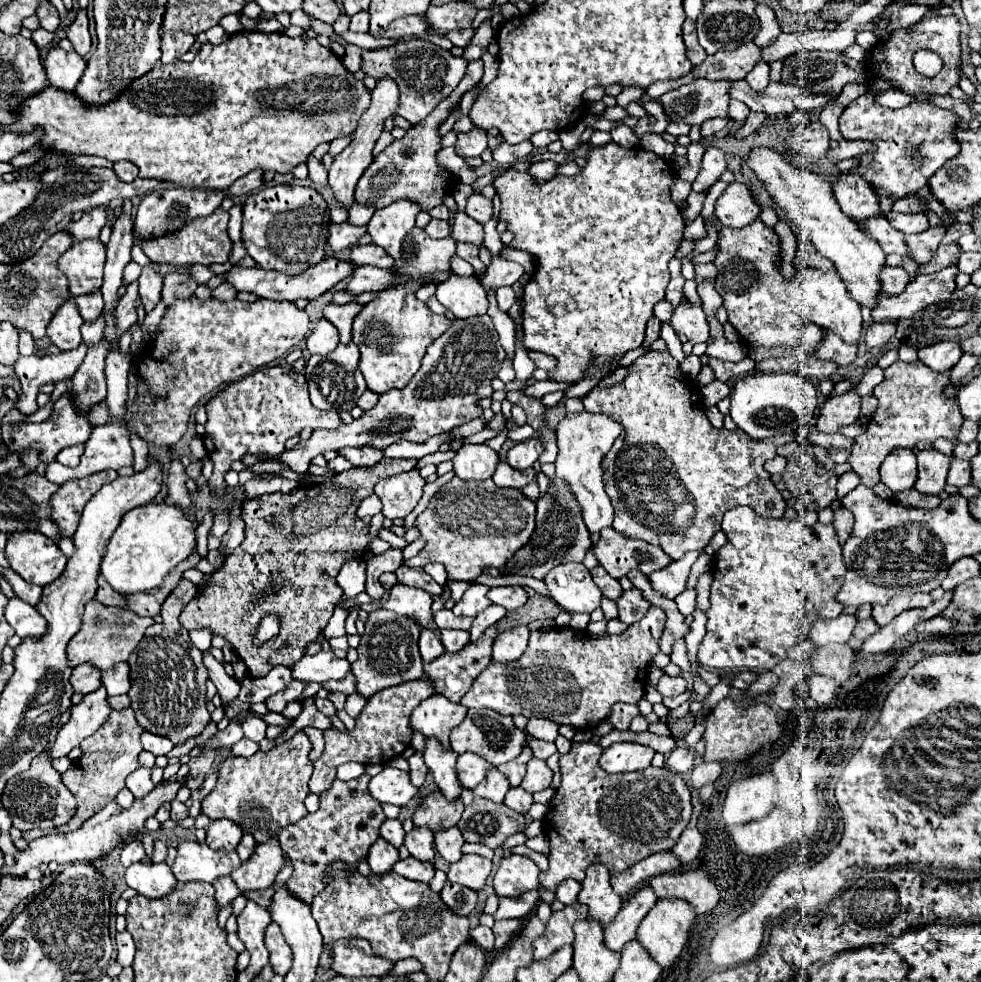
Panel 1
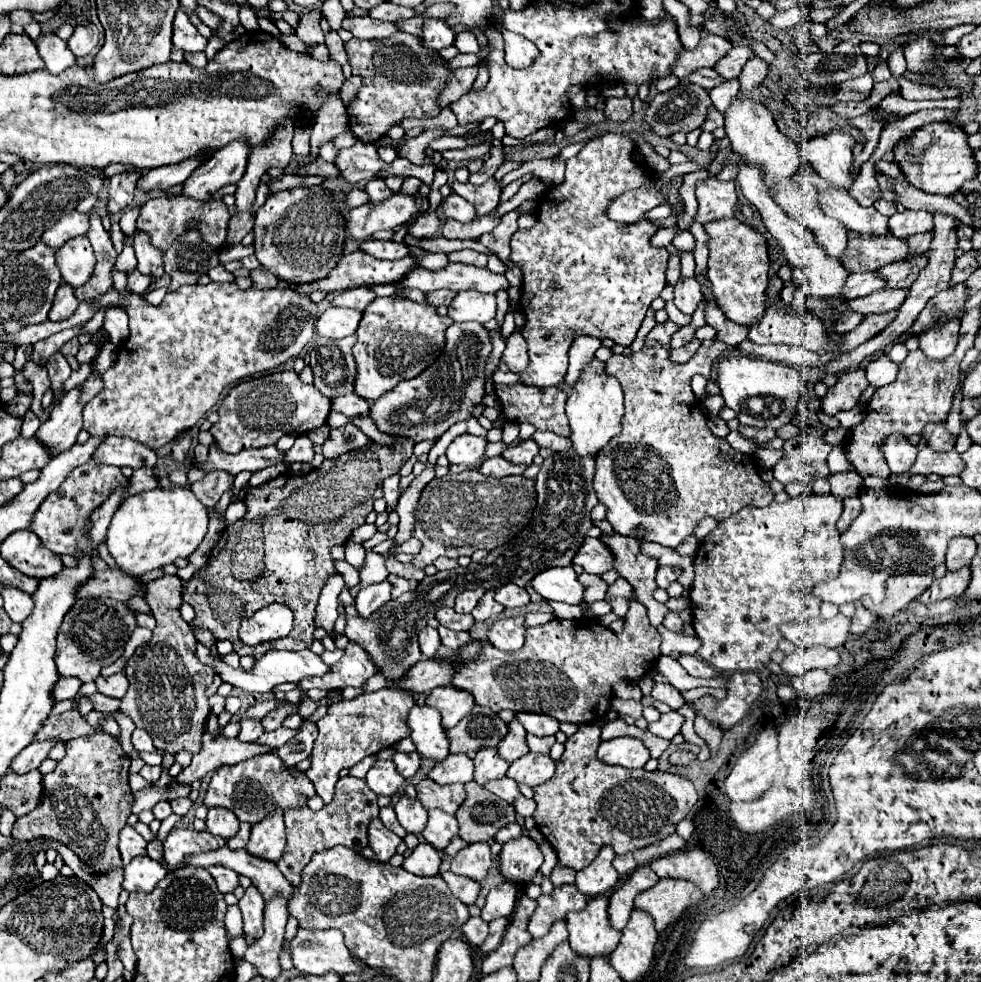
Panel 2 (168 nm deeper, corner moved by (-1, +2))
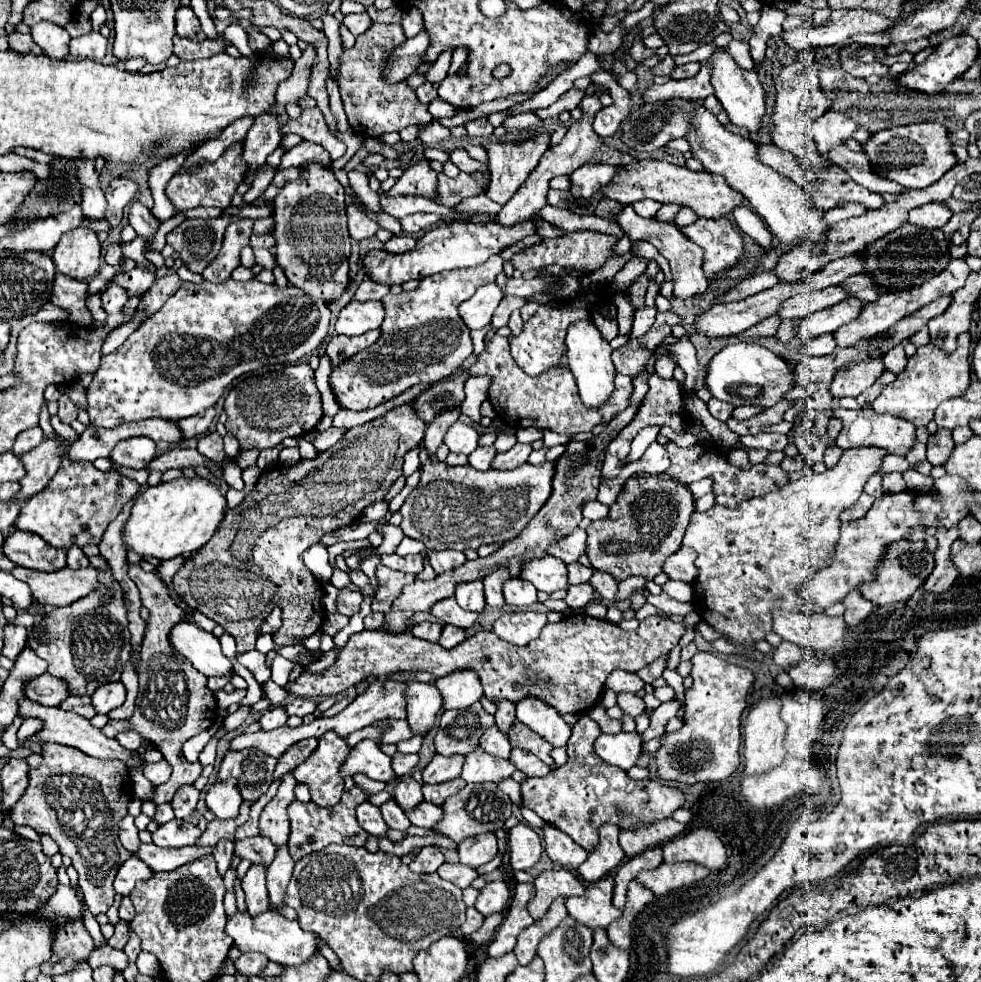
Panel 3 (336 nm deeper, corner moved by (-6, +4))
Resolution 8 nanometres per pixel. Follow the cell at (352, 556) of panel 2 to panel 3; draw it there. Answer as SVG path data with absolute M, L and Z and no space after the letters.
M378 566L376 576L380 582L380 588L372 600L372 610L380 612L380 614L388 614L390 606L394 604L394 600L402 592L402 588L414 580L414 574L390 570L386 566Z

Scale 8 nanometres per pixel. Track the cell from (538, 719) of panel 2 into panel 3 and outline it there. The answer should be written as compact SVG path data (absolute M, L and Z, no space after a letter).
M522 698L522 702L516 702L516 718L548 740L554 748L566 746L570 738L570 724L566 724L564 718L540 698Z

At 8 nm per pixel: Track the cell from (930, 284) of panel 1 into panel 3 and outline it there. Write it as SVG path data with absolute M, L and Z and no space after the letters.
M848 298L848 300L842 300L826 310L820 310L820 312L814 312L806 318L802 318L798 322L798 328L796 328L796 336L802 340L802 342L810 342L822 334L828 334L828 332L834 332L836 328L840 328L842 324L858 318L860 310L862 310L862 300L858 298Z

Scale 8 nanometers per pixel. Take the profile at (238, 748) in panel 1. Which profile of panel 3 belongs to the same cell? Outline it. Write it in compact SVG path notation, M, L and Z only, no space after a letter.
M274 706L270 710L266 710L262 716L260 716L260 726L262 730L272 730L272 728L280 728L284 726L288 720L288 714L286 714L286 708L284 706Z

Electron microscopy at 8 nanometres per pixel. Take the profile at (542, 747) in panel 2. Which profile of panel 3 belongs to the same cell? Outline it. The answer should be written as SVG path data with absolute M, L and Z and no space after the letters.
M514 720L510 732L508 732L508 740L512 744L512 748L522 748L528 750L532 754L536 754L542 762L546 762L548 766L554 766L554 760L550 758L552 752L552 744L548 744L546 740L542 740L538 734L534 734L528 726L524 726L522 722Z

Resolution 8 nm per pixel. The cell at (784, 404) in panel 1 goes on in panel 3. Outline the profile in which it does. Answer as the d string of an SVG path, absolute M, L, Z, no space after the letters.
M736 342L712 356L704 382L710 394L718 400L730 402L734 406L754 404L770 408L778 404L784 398L784 394L794 386L794 376L788 364L774 352L754 342Z

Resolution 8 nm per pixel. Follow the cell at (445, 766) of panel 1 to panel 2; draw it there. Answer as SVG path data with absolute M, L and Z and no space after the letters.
M413 706L407 722L411 728L411 740L423 758L441 762L449 756L449 738L441 728L441 714L435 708Z

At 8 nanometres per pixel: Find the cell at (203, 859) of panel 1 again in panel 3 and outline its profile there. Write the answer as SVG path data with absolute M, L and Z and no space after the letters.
M172 820L168 824L158 826L158 830L152 834L152 842L162 848L180 848L180 846L192 846L200 838L200 828L184 822L184 820Z

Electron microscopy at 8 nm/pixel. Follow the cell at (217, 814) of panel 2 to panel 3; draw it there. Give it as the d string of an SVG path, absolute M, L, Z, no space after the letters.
M218 778L218 780L210 782L204 802L216 814L216 818L222 818L222 820L236 818L238 808L242 804L242 794L240 794L234 778L228 778L228 780Z

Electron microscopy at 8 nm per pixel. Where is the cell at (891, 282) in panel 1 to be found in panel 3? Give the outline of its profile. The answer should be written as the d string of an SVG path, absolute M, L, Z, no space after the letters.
M830 286L824 290L816 290L816 292L796 294L796 296L788 298L786 302L782 302L782 308L776 312L776 316L780 316L780 320L804 318L808 314L834 306L836 302L842 302L844 298L848 298L848 294L840 286Z

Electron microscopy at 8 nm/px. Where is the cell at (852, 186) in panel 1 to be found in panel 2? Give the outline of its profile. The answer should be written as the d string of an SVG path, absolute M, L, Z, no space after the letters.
M831 132L809 140L805 144L805 152L807 152L807 160L819 172L821 178L829 180L837 188L849 190L859 176L851 172L853 146L855 146L855 138L851 134Z

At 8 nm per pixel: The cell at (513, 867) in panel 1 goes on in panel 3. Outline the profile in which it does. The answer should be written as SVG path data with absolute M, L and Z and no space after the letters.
M518 824L508 832L510 846L510 864L516 870L532 868L542 854L540 836L526 824Z

